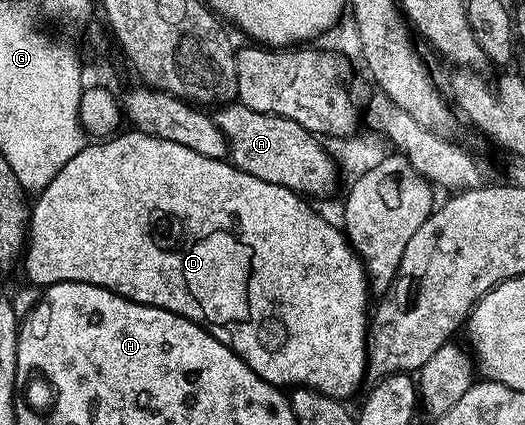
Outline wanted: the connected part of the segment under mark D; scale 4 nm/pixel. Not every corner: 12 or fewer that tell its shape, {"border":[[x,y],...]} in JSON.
{"border":[[136,129],[37,196],[37,289],[349,398],[371,284],[300,194]]}

